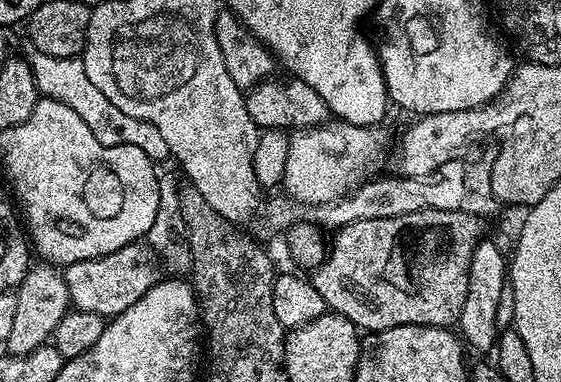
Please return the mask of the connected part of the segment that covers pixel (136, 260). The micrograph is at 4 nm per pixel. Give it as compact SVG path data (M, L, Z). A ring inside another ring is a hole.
M138 242L115 250L115 254L103 254L99 258L64 265L70 305L106 318L123 314L127 306L135 306L135 302L139 302L139 298L143 298L143 294L147 294L159 280L152 255L154 253L144 243Z

